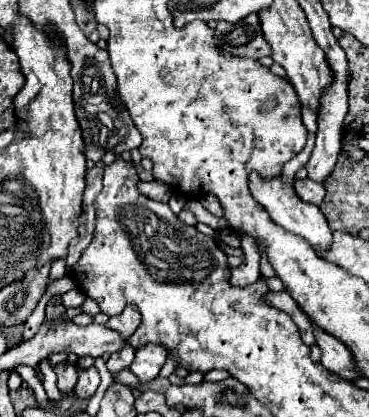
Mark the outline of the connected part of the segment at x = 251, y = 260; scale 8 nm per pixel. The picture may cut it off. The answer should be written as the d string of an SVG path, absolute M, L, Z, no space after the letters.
M242 236L242 252L244 260L238 268L232 270L230 282L234 286L248 286L260 278L260 250L256 242L252 242L248 236Z

